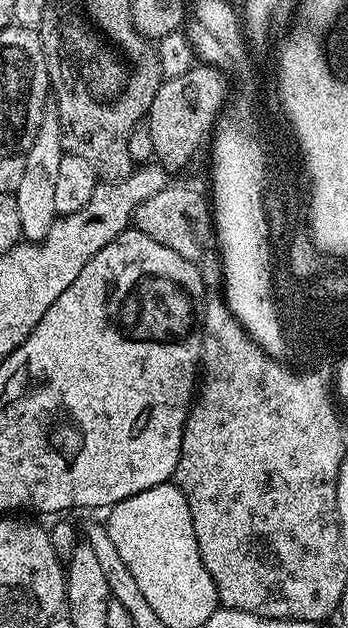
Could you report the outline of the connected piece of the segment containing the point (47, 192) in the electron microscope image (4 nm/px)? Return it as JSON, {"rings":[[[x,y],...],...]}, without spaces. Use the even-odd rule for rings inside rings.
{"rings":[[[46,111],[41,119],[37,137],[32,146],[24,153],[25,170],[23,182],[19,182],[16,190],[17,209],[21,234],[26,241],[40,242],[48,237],[54,220],[58,219],[59,202],[55,198],[55,182],[59,182],[59,162],[63,155],[61,146],[61,123],[56,111]]]}

